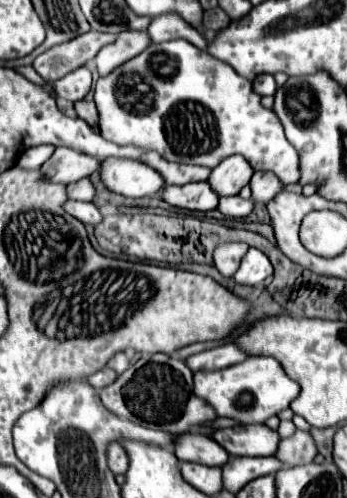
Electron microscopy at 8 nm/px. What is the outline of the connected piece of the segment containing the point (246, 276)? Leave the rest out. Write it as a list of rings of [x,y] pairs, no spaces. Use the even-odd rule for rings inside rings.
[[[249,248],[249,252],[243,256],[241,266],[233,278],[237,284],[259,286],[271,274],[273,274],[273,266],[271,266],[269,258],[261,250]]]

